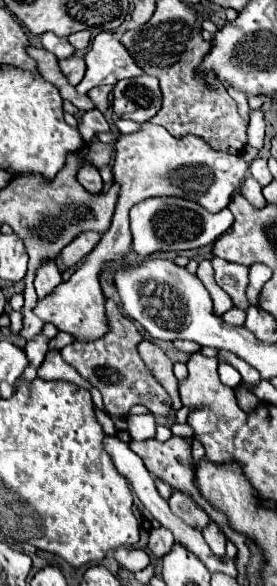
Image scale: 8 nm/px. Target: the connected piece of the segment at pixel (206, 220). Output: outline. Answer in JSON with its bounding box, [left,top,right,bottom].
[130,197,232,257]

